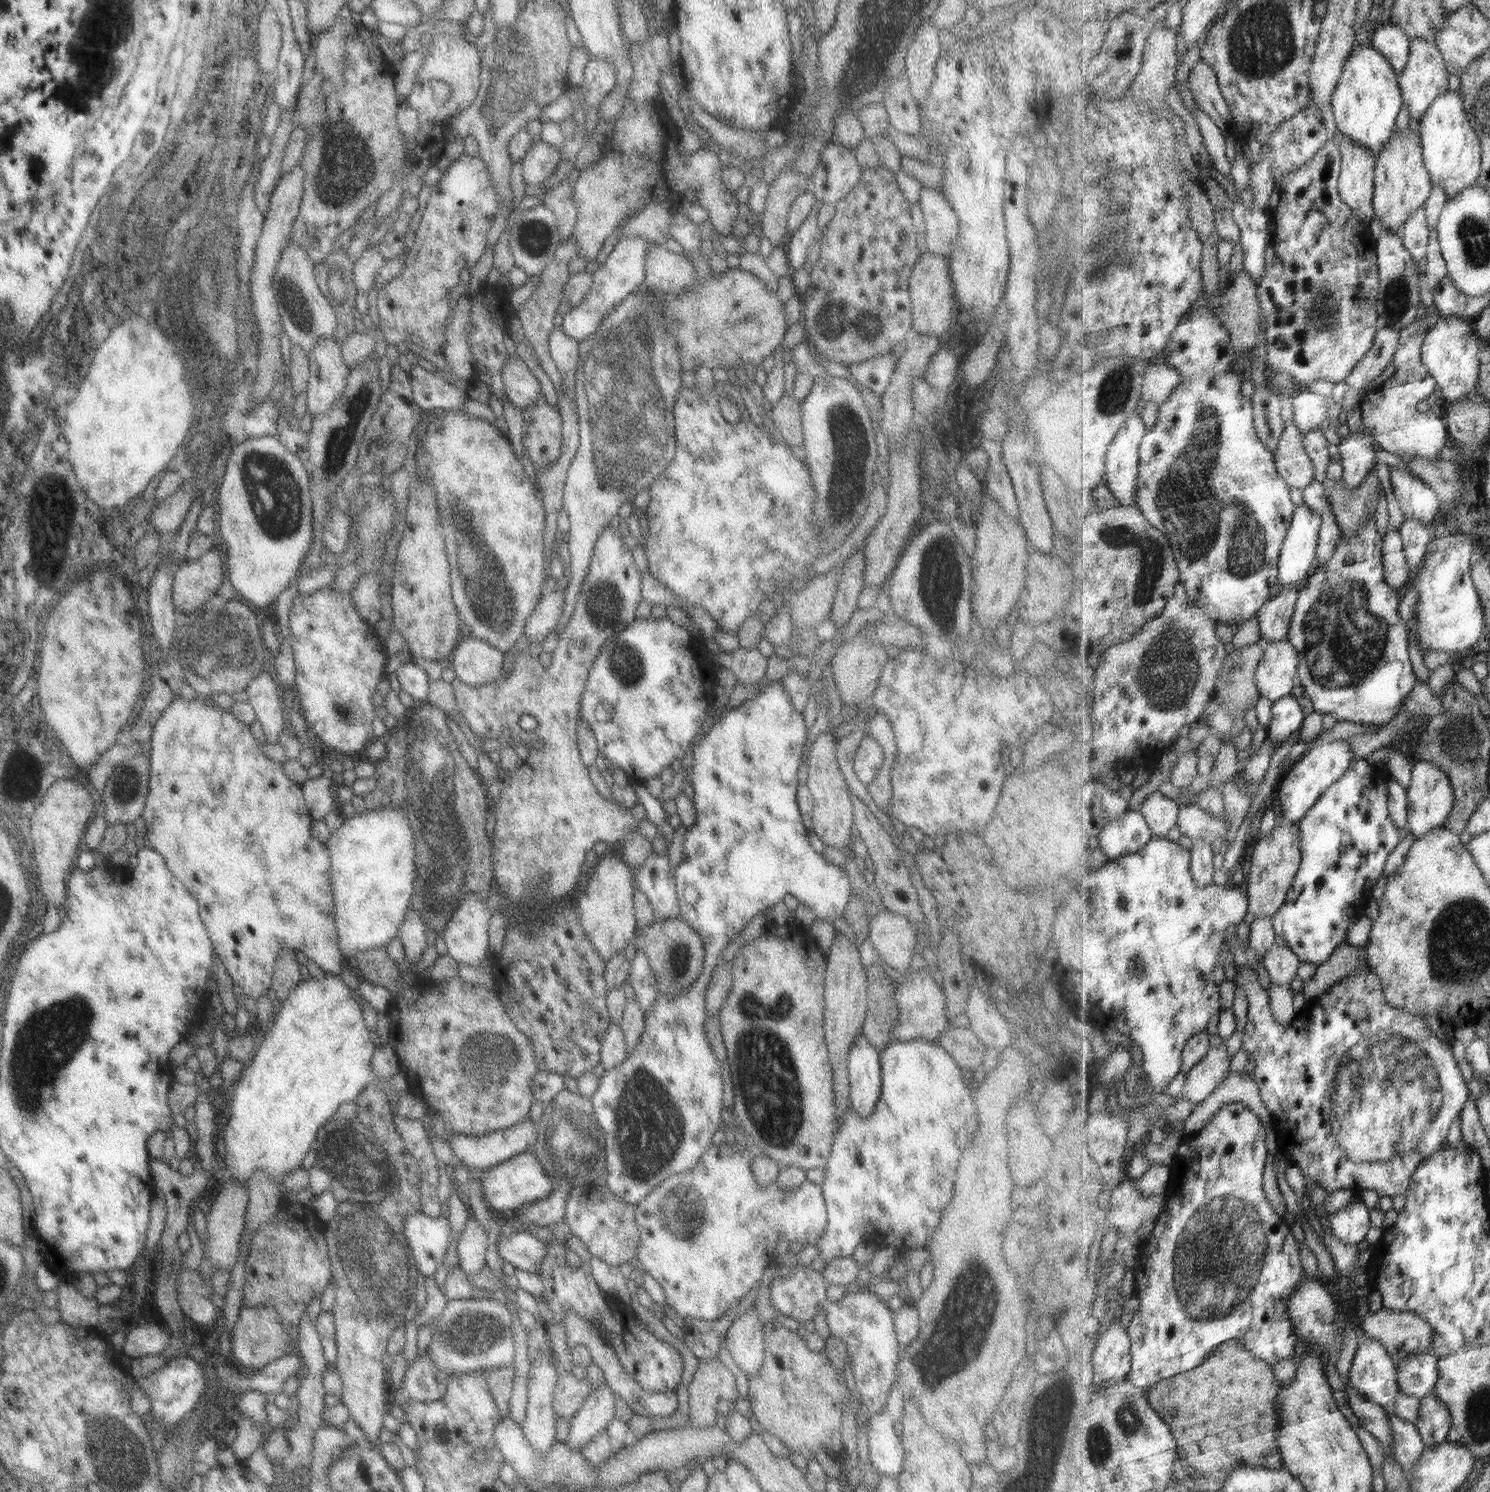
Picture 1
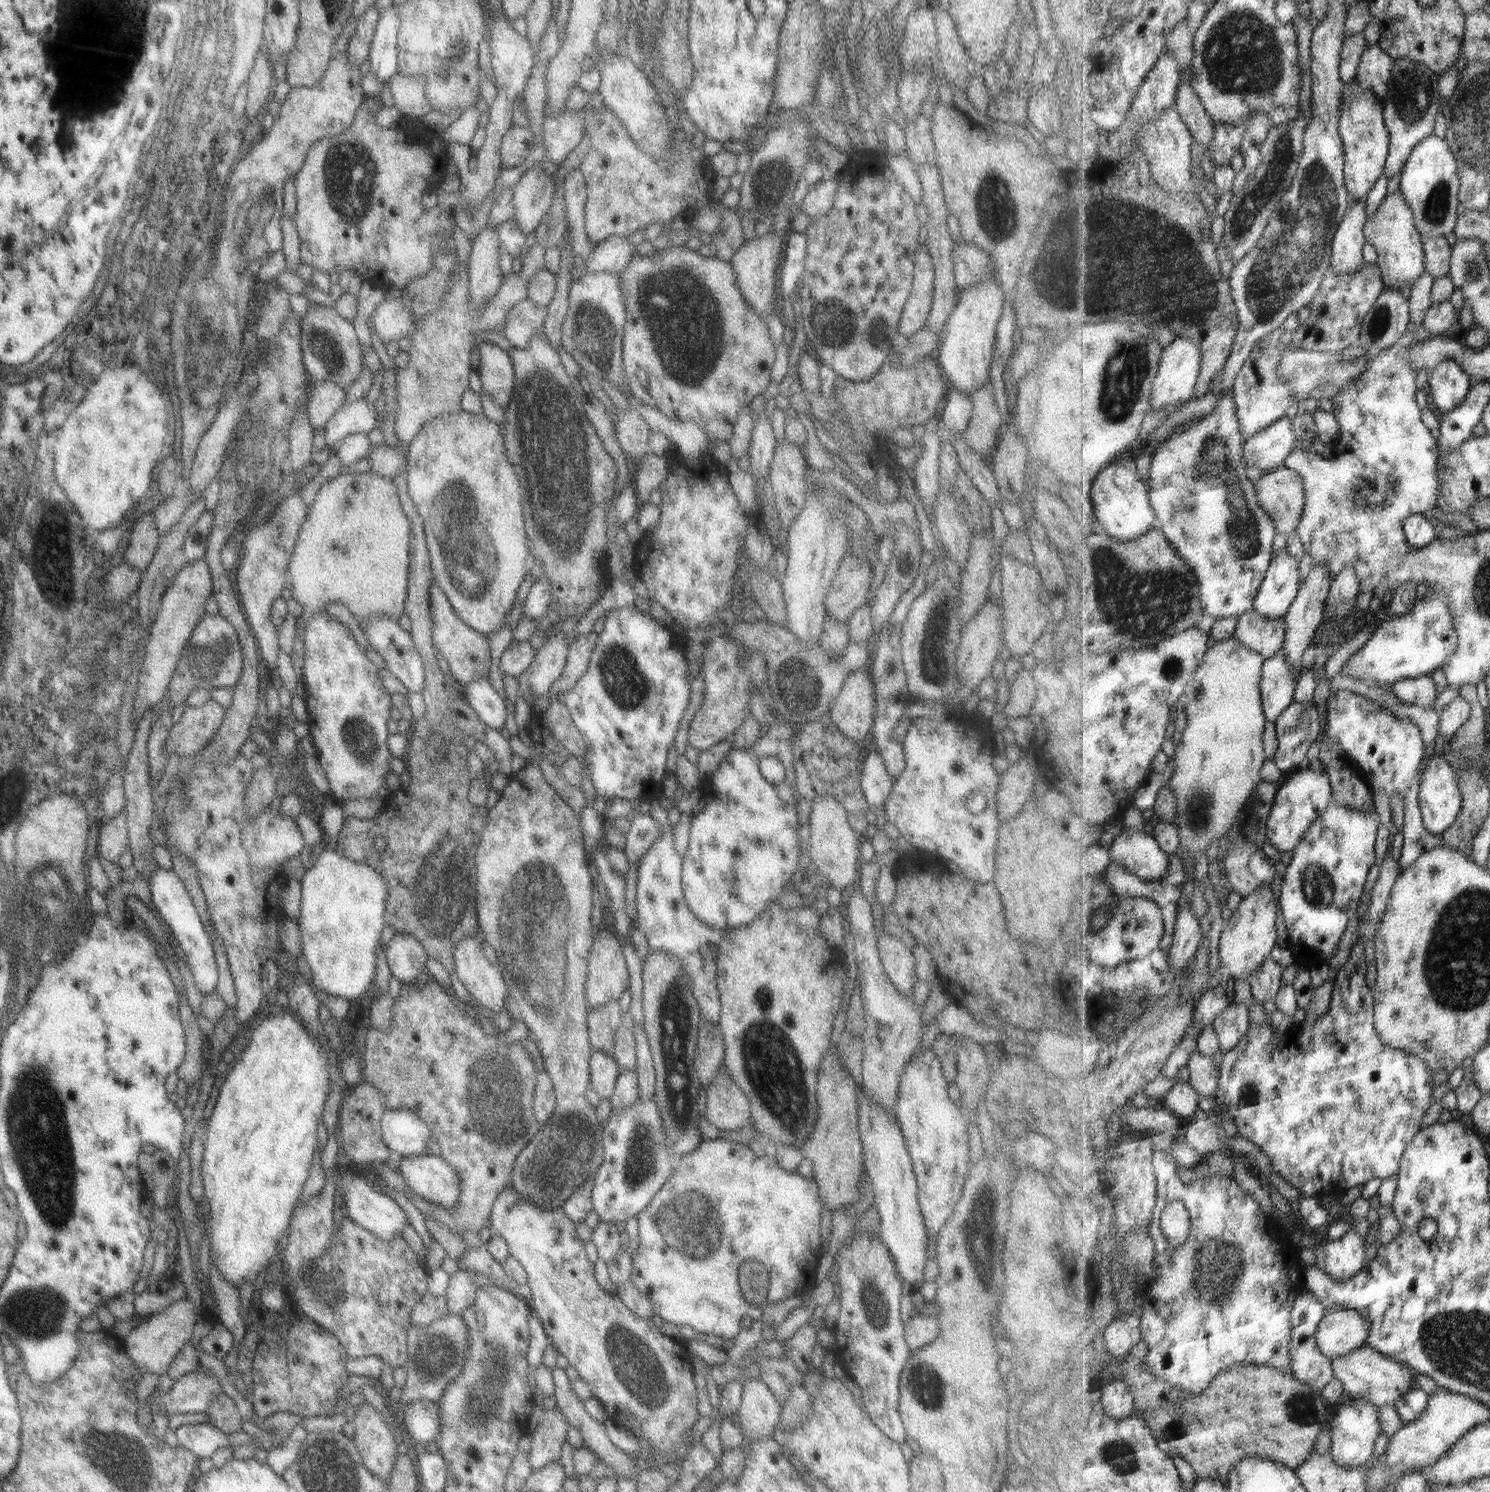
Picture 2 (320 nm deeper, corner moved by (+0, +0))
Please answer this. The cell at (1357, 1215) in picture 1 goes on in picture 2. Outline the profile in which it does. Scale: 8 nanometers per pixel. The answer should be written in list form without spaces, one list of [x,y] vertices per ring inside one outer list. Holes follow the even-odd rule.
[[[1354,1227],[1341,1240],[1327,1239],[1321,1244],[1316,1244],[1313,1252],[1316,1255],[1313,1266],[1324,1270],[1334,1280],[1345,1281],[1359,1274],[1373,1254],[1373,1250],[1365,1248],[1365,1237],[1361,1237]]]

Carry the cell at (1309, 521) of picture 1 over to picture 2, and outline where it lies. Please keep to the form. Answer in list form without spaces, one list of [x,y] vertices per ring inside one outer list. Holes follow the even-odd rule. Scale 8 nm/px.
[[[1283,549],[1273,557],[1253,610],[1267,618],[1286,617],[1300,588],[1299,561]]]

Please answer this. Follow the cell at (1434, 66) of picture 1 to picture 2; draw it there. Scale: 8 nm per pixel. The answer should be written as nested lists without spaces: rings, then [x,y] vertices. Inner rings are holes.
[[[1395,58],[1390,92],[1384,99],[1387,129],[1391,133],[1390,154],[1385,171],[1387,180],[1402,172],[1415,147],[1434,134],[1437,114],[1443,111],[1439,102],[1438,79],[1439,76],[1421,62]]]

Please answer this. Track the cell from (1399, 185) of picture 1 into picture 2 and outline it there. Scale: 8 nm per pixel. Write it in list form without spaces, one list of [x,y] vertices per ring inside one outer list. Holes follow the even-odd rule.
[[[1400,187],[1393,195],[1384,197],[1381,205],[1369,218],[1364,229],[1366,240],[1378,254],[1376,263],[1379,265],[1386,288],[1399,290],[1401,286],[1415,284],[1426,270],[1426,254],[1423,236],[1415,225],[1415,216]]]

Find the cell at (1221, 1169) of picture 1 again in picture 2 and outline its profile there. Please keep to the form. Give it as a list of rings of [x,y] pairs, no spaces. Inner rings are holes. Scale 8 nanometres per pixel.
[[[1158,1149],[1154,1152],[1154,1167],[1156,1168],[1158,1185],[1157,1204],[1154,1208],[1154,1217],[1152,1218],[1148,1230],[1156,1244],[1156,1263],[1160,1273],[1154,1284],[1146,1289],[1146,1304],[1144,1305],[1144,1315],[1141,1318],[1142,1322],[1140,1328],[1142,1329],[1142,1340],[1147,1344],[1149,1353],[1147,1353],[1145,1361],[1142,1361],[1143,1365],[1155,1376],[1164,1378],[1173,1388],[1178,1388],[1182,1392],[1189,1392],[1192,1394],[1201,1394],[1205,1392],[1205,1390],[1213,1384],[1215,1377],[1217,1377],[1219,1373],[1241,1362],[1255,1365],[1269,1365],[1282,1371],[1292,1372],[1290,1346],[1293,1327],[1291,1327],[1290,1320],[1295,1300],[1306,1290],[1303,1286],[1306,1267],[1302,1265],[1295,1248],[1289,1246],[1289,1244],[1291,1244],[1290,1238],[1287,1240],[1259,1240],[1259,1238],[1275,1236],[1275,1232],[1277,1232],[1277,1230],[1275,1230],[1275,1224],[1269,1222],[1269,1218],[1263,1214],[1259,1202],[1255,1202],[1253,1196],[1251,1196],[1249,1192],[1245,1192],[1245,1190],[1233,1180],[1233,1176],[1228,1176],[1228,1174],[1199,1176],[1199,1179],[1195,1179],[1194,1182],[1191,1181],[1189,1184],[1184,1185],[1181,1183],[1181,1178],[1175,1174],[1174,1168],[1171,1167],[1169,1157],[1169,1149]],[[1175,1201],[1181,1201],[1187,1207],[1191,1221],[1191,1232],[1189,1238],[1183,1244],[1179,1246],[1170,1246],[1168,1239],[1161,1230],[1160,1222],[1162,1212],[1167,1208],[1168,1204]]]

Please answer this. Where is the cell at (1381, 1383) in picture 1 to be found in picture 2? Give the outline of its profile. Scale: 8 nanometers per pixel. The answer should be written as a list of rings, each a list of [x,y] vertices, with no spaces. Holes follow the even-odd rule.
[[[1352,1398],[1350,1404],[1343,1404],[1336,1415],[1329,1420],[1330,1453],[1338,1466],[1350,1466],[1359,1470],[1366,1470],[1373,1458],[1375,1442],[1382,1432],[1380,1425],[1379,1406],[1364,1398]]]

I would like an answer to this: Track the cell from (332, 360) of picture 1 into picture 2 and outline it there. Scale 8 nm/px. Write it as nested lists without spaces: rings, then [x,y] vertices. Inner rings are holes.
[[[312,382],[306,389],[306,415],[314,432],[319,432],[327,419],[337,411],[344,402],[345,390],[332,382]]]

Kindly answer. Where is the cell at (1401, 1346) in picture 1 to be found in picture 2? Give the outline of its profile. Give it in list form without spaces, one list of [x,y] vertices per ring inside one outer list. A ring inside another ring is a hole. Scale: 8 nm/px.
[[[1335,1306],[1322,1318],[1317,1330],[1319,1350],[1332,1361],[1365,1346],[1371,1332],[1369,1322],[1358,1310]]]

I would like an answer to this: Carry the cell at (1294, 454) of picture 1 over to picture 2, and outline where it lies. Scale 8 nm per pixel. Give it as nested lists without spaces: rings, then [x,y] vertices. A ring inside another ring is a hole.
[[[1284,464],[1256,481],[1260,505],[1273,519],[1276,532],[1289,536],[1302,521],[1306,505],[1306,483],[1299,471]]]

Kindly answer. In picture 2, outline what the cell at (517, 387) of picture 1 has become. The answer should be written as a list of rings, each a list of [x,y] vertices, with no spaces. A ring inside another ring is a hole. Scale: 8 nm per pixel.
[[[478,341],[479,364],[477,374],[481,382],[480,394],[489,396],[501,408],[511,400],[514,378],[509,355],[492,343]]]

